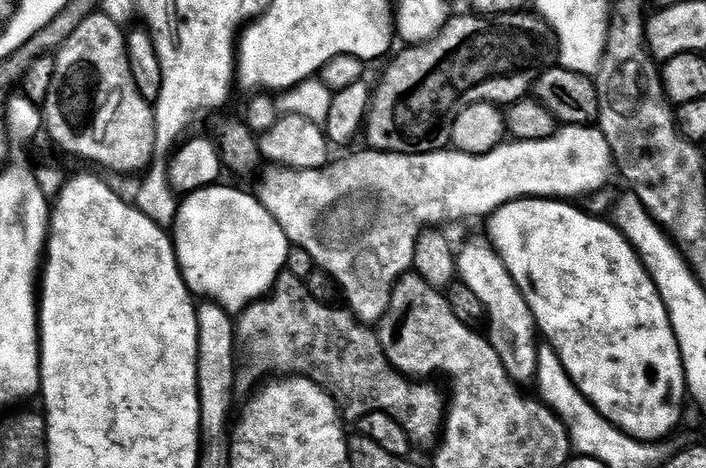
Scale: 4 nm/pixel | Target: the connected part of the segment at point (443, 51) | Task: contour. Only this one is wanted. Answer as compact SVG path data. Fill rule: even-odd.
M531 11L504 12L500 16L453 15L435 37L423 46L408 46L401 56L392 60L392 65L384 72L380 85L375 86L368 102L366 119L362 125L362 136L368 139L367 147L373 152L393 152L394 154L422 154L435 152L441 147L440 135L461 109L470 106L468 94L482 86L492 86L492 82L510 82L524 78L535 85L545 68L549 67L548 55L553 55L550 43L550 29L539 15Z

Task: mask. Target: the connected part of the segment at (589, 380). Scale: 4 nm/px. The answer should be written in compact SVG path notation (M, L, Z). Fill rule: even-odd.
M525 198L522 200L511 200L506 206L502 206L492 213L488 224L488 236L491 247L501 262L505 264L506 270L512 275L514 283L525 299L526 306L532 315L539 335L548 339L547 347L555 352L557 358L564 367L567 374L578 391L585 399L596 408L615 428L619 428L626 435L632 436L640 441L663 441L677 431L676 423L680 420L680 403L686 400L686 385L680 362L680 351L676 345L676 336L668 325L668 311L663 308L643 265L640 263L636 253L632 251L631 245L624 240L623 236L609 224L607 219L595 220L584 212L575 208L575 203L565 202L560 198Z

